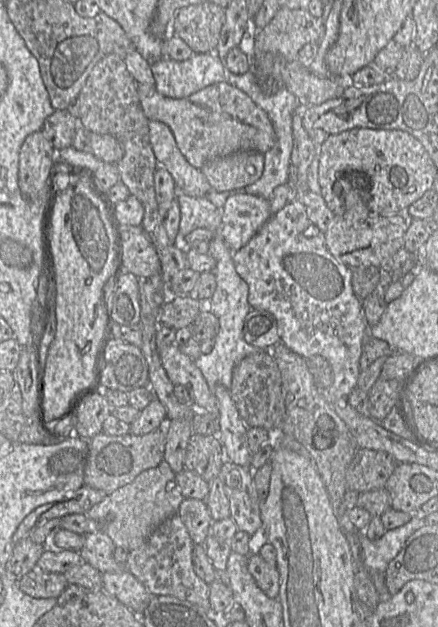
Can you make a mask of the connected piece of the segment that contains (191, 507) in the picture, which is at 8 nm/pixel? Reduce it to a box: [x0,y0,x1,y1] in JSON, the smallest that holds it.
[177,498,214,545]

